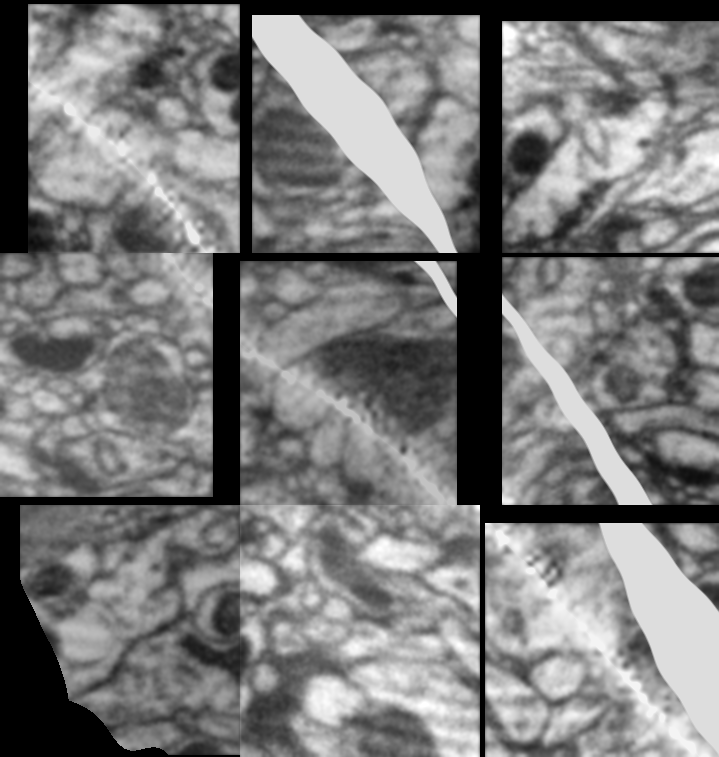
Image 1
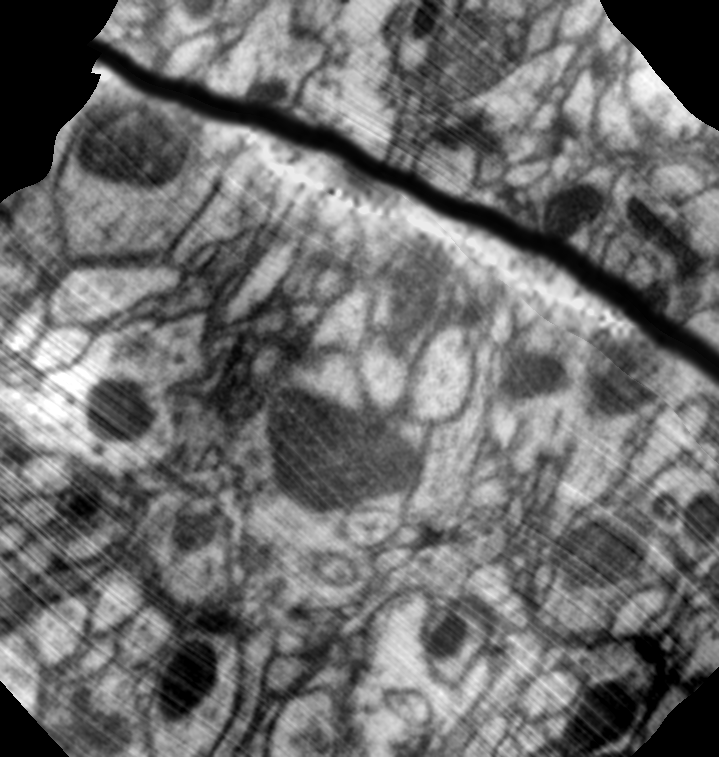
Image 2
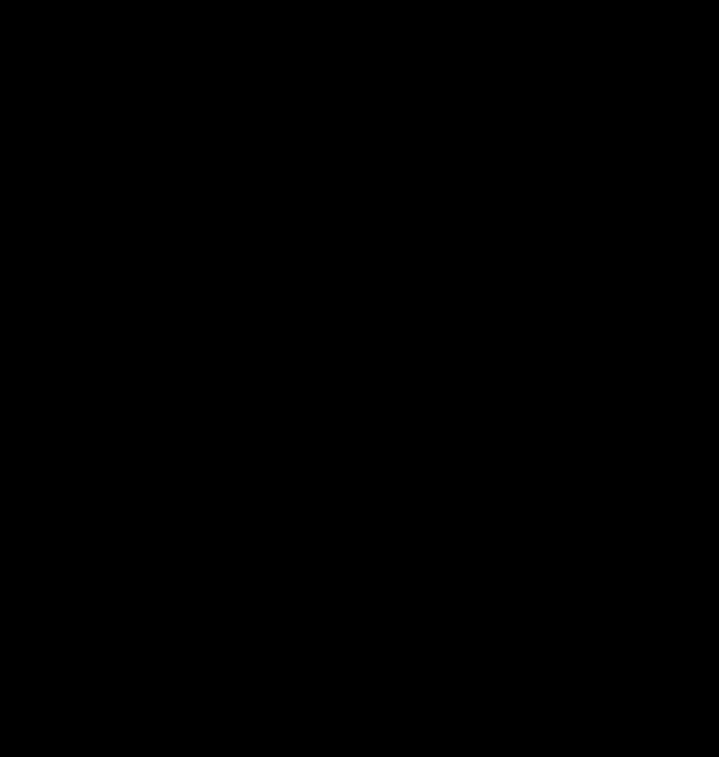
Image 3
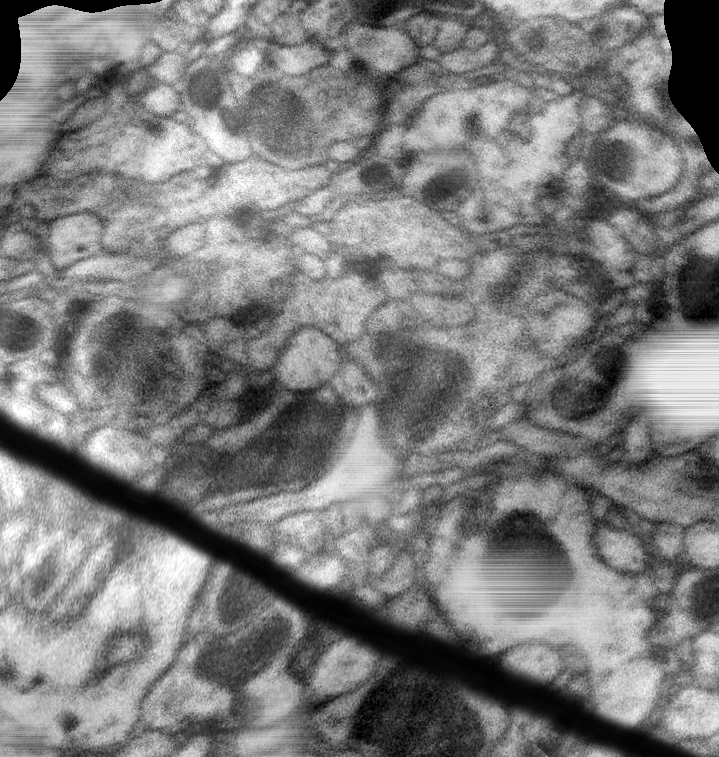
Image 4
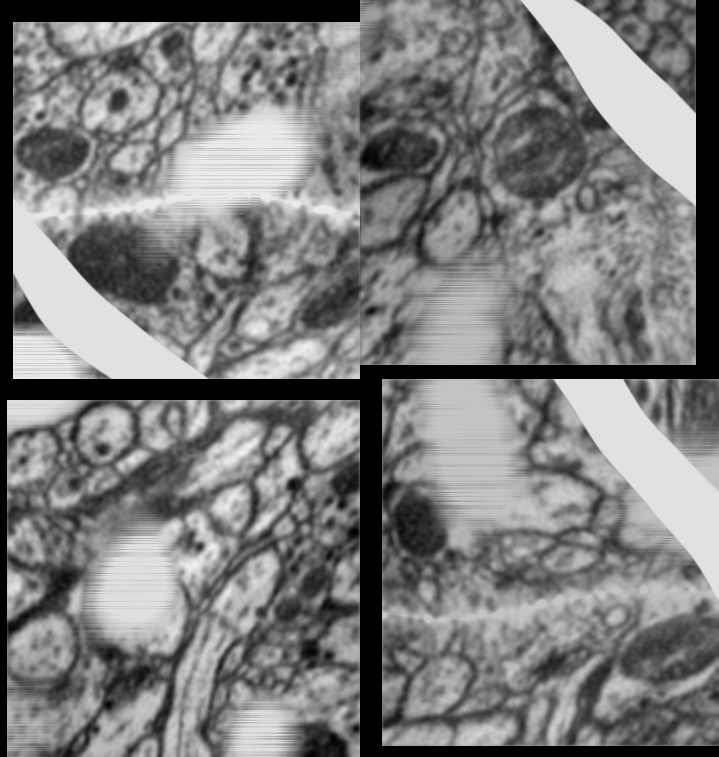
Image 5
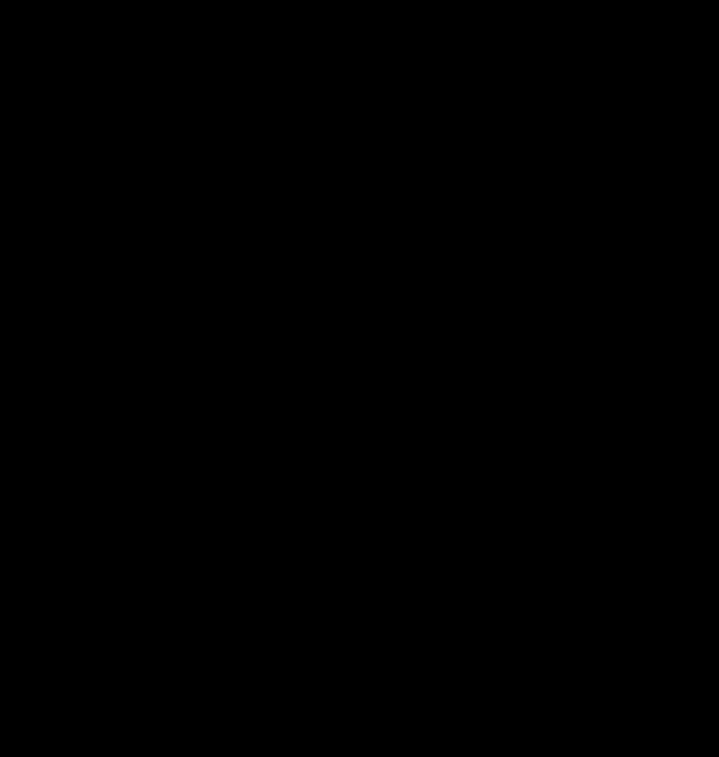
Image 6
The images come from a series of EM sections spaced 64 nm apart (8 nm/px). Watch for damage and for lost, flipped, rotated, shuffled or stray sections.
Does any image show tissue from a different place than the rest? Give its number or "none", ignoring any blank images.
5

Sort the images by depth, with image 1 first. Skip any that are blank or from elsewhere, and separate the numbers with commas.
1, 2, 4

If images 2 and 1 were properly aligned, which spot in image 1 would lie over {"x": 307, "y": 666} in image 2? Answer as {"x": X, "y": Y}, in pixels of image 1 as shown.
{"x": 633, "y": 221}

